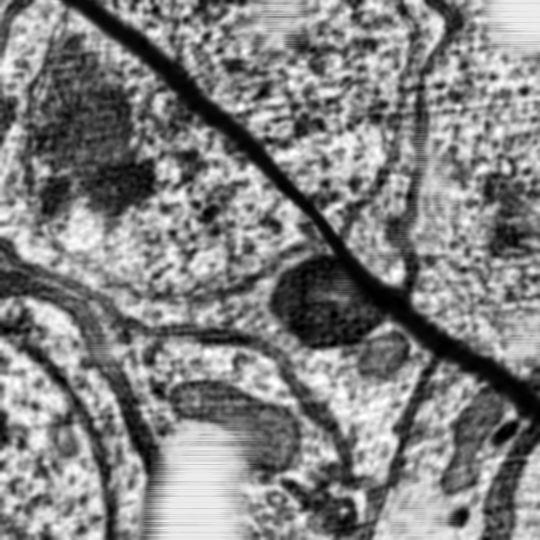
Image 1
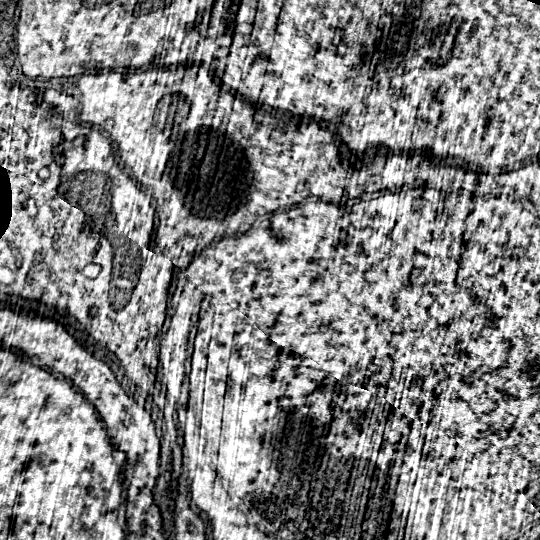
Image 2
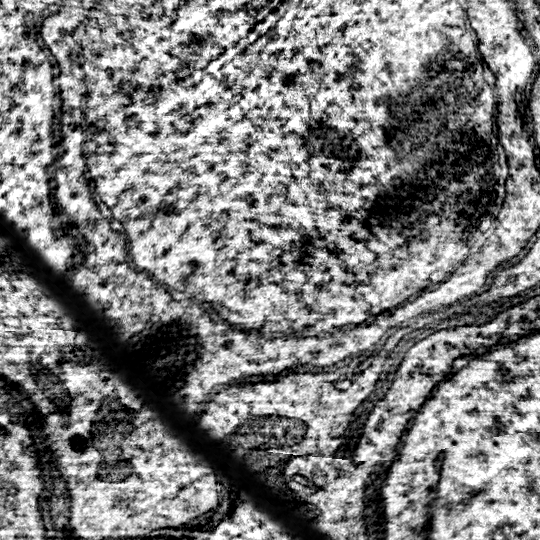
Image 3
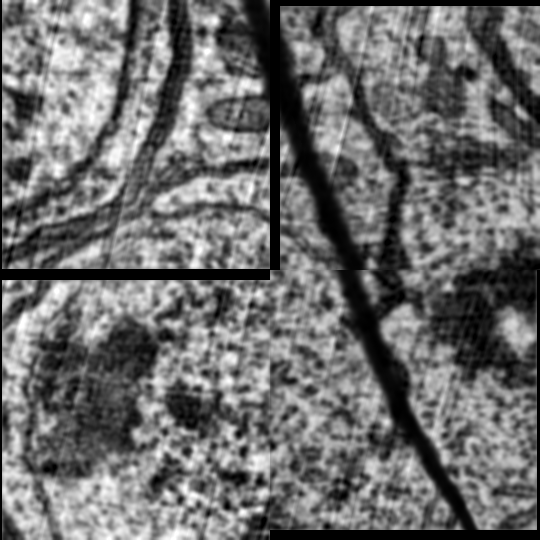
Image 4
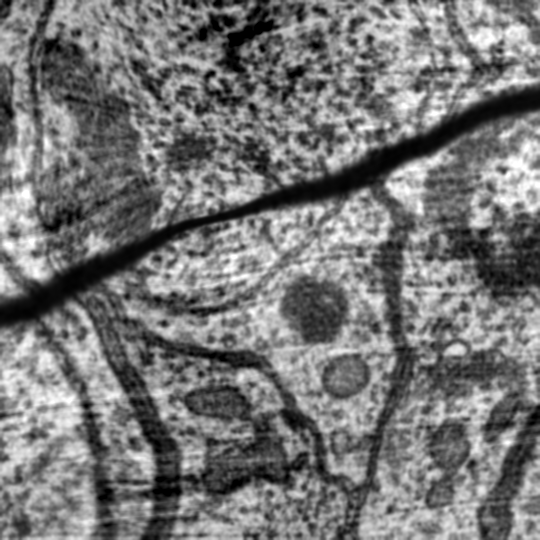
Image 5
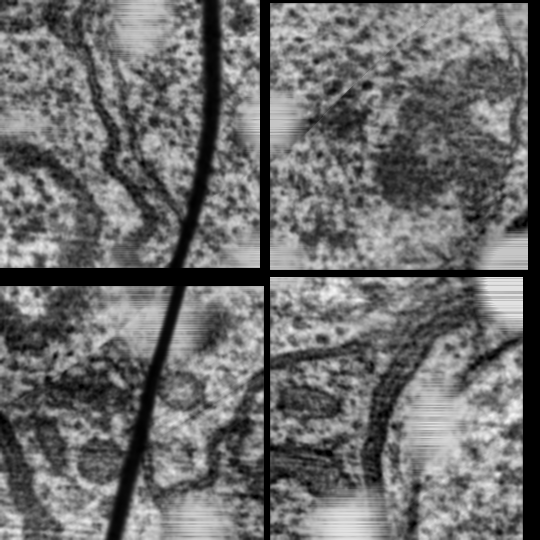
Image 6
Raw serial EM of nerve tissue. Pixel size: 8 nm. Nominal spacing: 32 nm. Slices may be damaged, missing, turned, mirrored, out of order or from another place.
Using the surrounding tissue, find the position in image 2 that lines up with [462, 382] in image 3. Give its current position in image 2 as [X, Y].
[102, 450]

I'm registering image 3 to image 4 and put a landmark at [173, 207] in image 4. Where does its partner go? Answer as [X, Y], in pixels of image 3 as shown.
[358, 332]

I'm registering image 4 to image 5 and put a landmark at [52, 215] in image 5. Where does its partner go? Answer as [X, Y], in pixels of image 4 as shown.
[46, 363]

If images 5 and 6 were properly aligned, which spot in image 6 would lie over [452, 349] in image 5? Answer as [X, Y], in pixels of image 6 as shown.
[108, 365]

